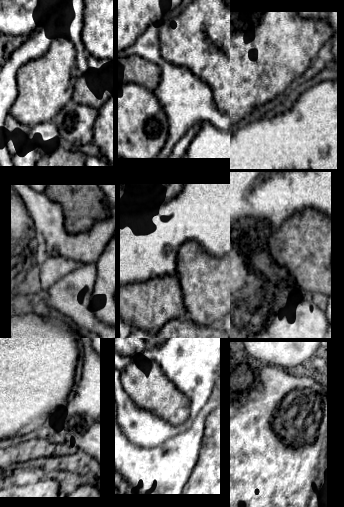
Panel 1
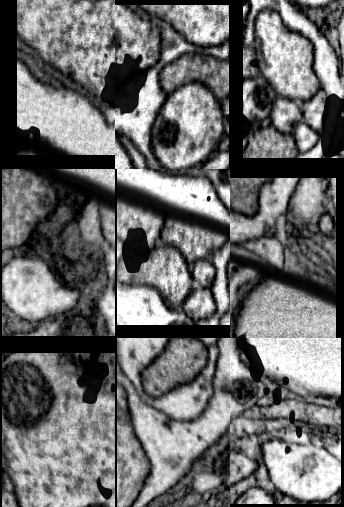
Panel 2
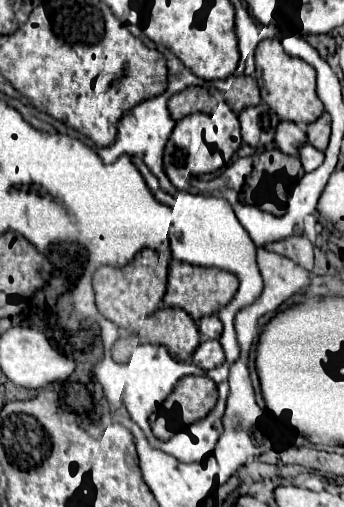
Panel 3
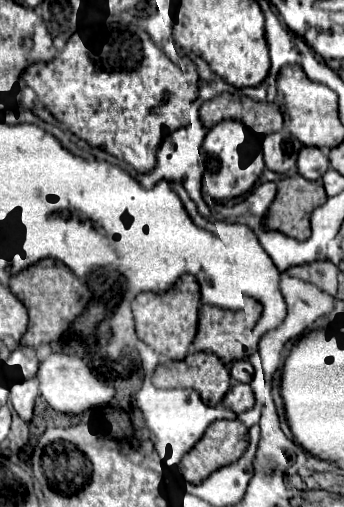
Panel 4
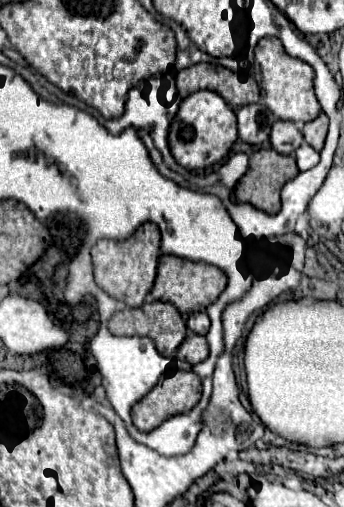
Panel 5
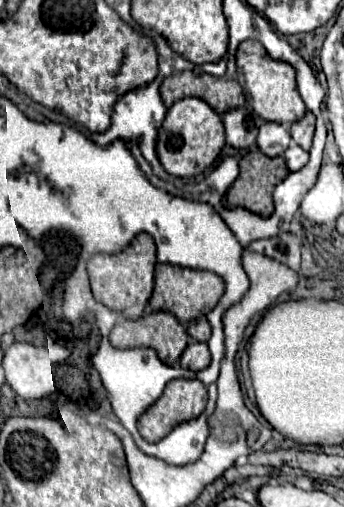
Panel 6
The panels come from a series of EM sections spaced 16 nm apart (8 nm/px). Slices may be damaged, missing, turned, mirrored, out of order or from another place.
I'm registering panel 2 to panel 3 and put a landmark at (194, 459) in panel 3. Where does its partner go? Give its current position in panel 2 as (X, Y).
(184, 418)

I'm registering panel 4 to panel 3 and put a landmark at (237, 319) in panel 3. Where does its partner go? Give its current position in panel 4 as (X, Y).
(262, 345)

